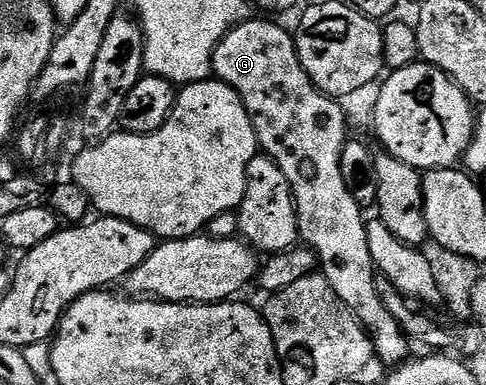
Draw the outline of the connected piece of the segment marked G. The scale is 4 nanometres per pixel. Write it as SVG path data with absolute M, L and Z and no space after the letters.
M258 16L235 26L223 37L213 52L211 68L218 81L224 82L233 88L233 92L237 92L237 96L241 96L255 129L256 143L262 153L275 159L281 172L285 172L285 180L289 180L297 208L300 239L315 253L318 269L323 278L329 280L329 288L337 292L339 299L359 317L359 323L371 335L376 359L380 363L383 361L387 368L403 365L408 361L410 354L407 353L413 346L397 320L393 320L393 312L389 312L389 308L381 304L381 296L377 296L377 267L369 252L367 222L363 218L365 210L357 204L357 200L353 200L353 196L349 196L349 188L345 188L345 180L341 176L341 152L349 141L347 114L339 107L342 105L336 99L322 94L311 83L298 58L292 31L287 31L275 22L262 22Z

